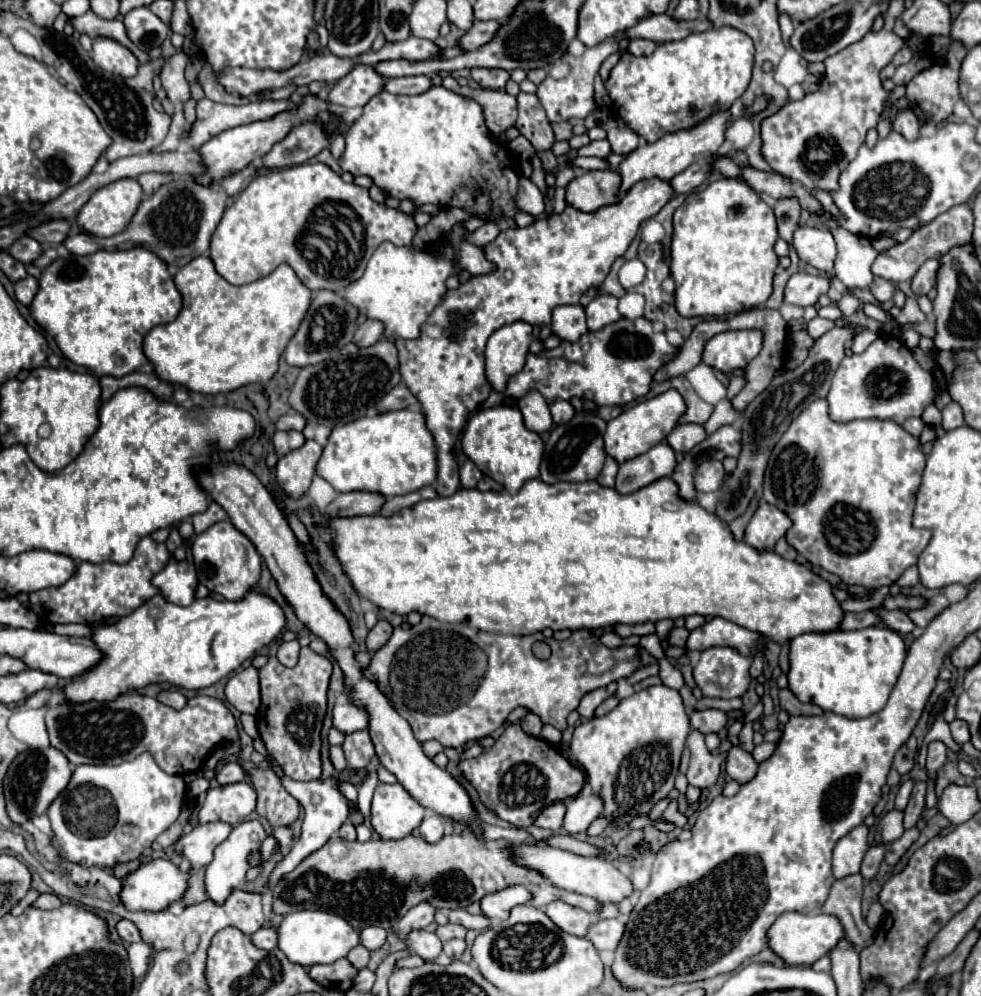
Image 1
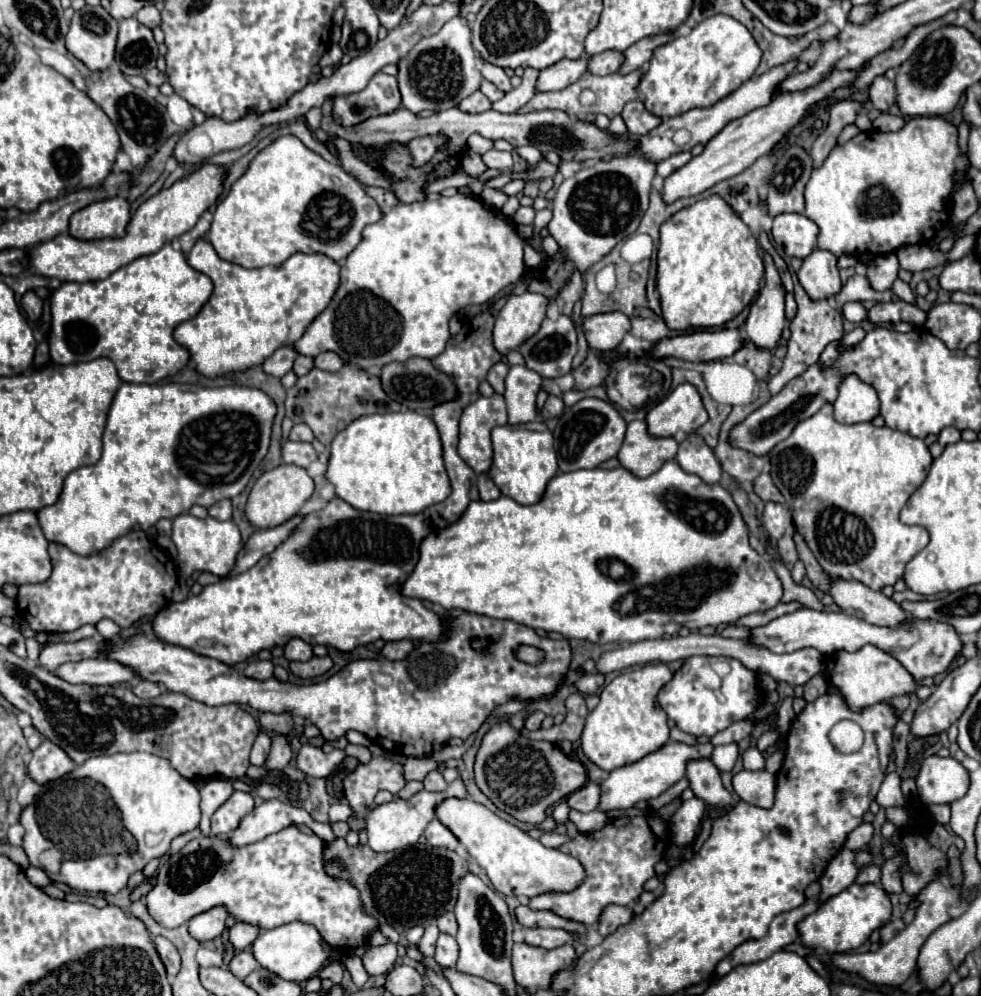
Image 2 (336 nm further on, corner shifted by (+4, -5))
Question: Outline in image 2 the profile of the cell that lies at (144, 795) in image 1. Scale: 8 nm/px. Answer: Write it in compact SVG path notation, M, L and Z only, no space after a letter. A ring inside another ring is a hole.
M120 753L120 755L100 755L100 757L92 757L88 759L84 765L78 765L74 771L70 771L68 775L56 779L56 781L50 781L42 787L42 791L34 797L34 801L30 803L30 807L26 807L22 811L22 817L20 817L20 823L22 827L26 829L24 833L24 851L26 855L30 857L30 863L32 865L38 865L38 855L42 853L42 837L46 837L54 847L58 847L62 851L62 865L60 865L60 873L58 873L58 883L66 883L70 885L72 889L76 891L92 891L92 893L106 893L106 895L114 895L118 893L120 889L126 887L128 883L128 877L136 871L142 871L144 865L156 857L162 857L168 849L170 849L170 843L174 837L182 835L182 833L188 833L192 829L198 827L200 823L200 793L198 793L198 787L190 781L190 779L184 779L170 763L168 759L164 757L158 757L158 755L152 755L152 753ZM148 833L162 833L162 839L156 839L156 845L152 845L148 841Z

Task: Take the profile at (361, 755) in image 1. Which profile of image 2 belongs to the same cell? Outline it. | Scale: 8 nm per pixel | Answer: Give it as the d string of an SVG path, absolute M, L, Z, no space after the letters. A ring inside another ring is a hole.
M302 745L300 753L296 757L296 767L302 773L306 773L308 777L320 779L320 777L328 777L344 757L346 757L346 753L340 749L332 749L330 753L324 753L320 747Z

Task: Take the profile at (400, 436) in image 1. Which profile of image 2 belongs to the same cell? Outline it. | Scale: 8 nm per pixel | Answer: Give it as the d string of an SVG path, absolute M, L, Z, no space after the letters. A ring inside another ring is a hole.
M416 411L404 413L384 413L384 415L364 415L354 419L346 429L342 429L332 445L332 461L328 461L326 479L336 487L336 495L360 511L374 511L384 515L404 515L420 513L430 505L436 505L448 497L450 483L442 461L442 443L436 423Z

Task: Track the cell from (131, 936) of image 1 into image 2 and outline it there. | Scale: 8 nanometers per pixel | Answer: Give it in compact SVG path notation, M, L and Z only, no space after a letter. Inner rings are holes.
M154 937L154 945L156 945L158 953L160 953L162 963L166 965L166 971L170 973L170 979L174 979L174 977L178 975L178 971L180 971L180 953L178 953L176 947L174 947L168 939L164 939L164 937Z

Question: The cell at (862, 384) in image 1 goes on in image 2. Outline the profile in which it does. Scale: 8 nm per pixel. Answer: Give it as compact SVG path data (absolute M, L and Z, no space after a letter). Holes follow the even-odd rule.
M850 375L840 385L840 395L834 401L834 417L838 423L872 421L878 415L880 401L872 385Z

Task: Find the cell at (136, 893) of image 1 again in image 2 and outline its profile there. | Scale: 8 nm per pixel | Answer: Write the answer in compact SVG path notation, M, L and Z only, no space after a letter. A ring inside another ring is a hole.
M286 827L284 831L268 835L268 839L250 843L248 847L232 847L228 837L202 835L190 841L182 851L164 857L158 867L156 885L146 895L146 905L150 915L162 927L180 927L192 917L218 905L224 905L228 915L232 915L236 921L250 923L262 931L290 921L302 921L314 925L322 939L338 951L354 951L356 947L366 945L370 935L380 927L376 917L364 911L356 885L348 883L346 879L332 879L324 871L324 841L318 835L302 833L298 827Z

